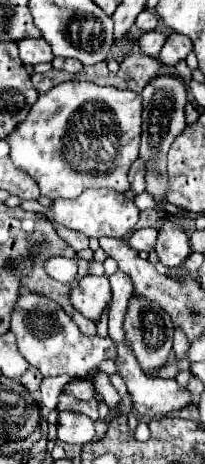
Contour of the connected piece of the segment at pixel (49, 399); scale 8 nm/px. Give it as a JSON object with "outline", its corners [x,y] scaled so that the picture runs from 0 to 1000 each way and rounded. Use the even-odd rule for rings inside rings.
{"outline":[[[327,808],[210,817],[210,825],[200,825],[200,869],[210,869],[210,886],[220,886],[220,890],[239,890],[249,881],[268,881],[288,843],[298,843],[337,821],[346,821],[346,813],[327,813]]]}

